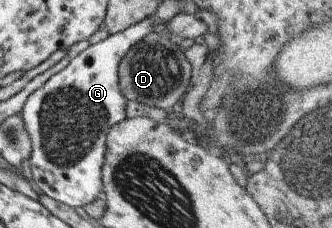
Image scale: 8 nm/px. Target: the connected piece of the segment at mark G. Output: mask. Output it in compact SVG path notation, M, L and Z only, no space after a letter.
M153 16L147 18L117 34L110 34L107 38L90 45L78 56L71 59L61 71L52 75L39 89L31 93L22 108L21 118L25 130L31 138L31 156L29 170L35 184L48 197L62 202L71 208L85 206L102 197L104 188L102 182L102 166L105 162L106 138L108 130L125 120L125 106L127 100L119 88L119 67L123 56L147 34L155 33L154 27L161 24L160 19Z

